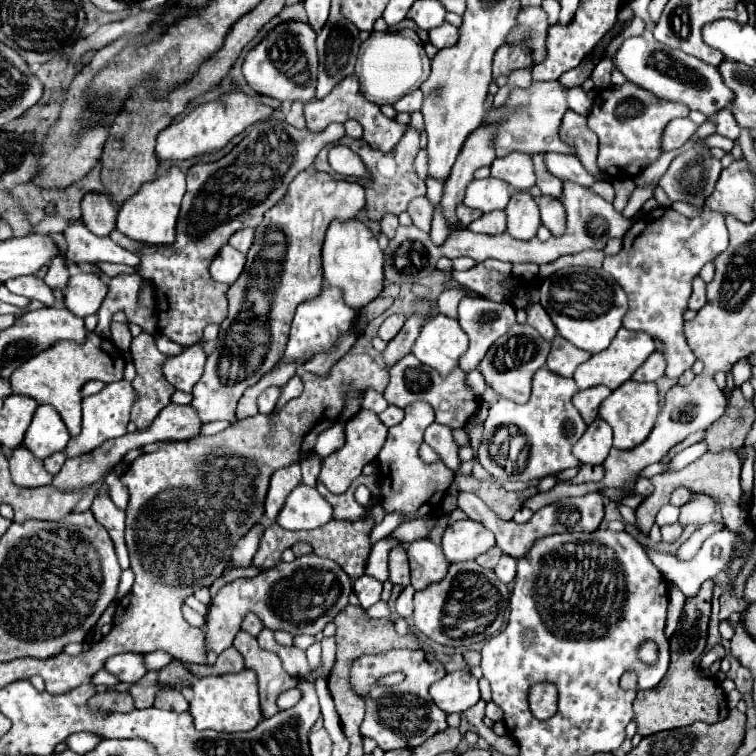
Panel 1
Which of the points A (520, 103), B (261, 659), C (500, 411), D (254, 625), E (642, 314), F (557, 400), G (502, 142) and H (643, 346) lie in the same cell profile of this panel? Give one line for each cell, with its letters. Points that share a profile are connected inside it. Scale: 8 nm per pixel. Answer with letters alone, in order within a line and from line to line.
A G
B
C F
D
E
H

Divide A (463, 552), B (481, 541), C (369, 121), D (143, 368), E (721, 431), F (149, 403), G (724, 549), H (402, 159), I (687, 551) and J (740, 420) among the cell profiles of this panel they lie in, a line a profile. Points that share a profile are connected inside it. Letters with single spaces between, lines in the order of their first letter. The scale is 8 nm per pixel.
A B
C
D F
E J
G
H
I

